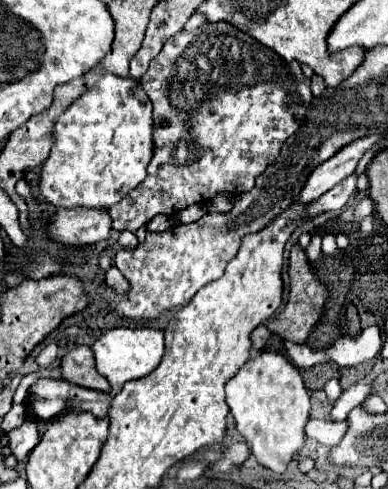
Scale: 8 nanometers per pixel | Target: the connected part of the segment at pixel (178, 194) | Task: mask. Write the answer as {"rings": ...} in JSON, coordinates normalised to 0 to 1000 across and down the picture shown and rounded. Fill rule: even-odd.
{"rings":[[[528,47],[513,59],[497,63],[461,63],[456,72],[446,72],[415,100],[415,108],[389,125],[379,149],[363,157],[363,178],[379,190],[379,198],[394,211],[394,333],[384,333],[384,350],[379,362],[322,403],[312,407],[312,415],[291,419],[281,427],[281,444],[291,452],[291,468],[302,472],[338,472],[348,476],[358,464],[369,464],[379,452],[389,452],[399,440],[446,440],[451,431],[472,431],[487,419],[518,415],[528,419],[534,411],[544,411],[559,395],[595,395],[595,399],[621,399],[631,391],[642,391],[657,374],[657,366],[693,342],[693,333],[704,333],[704,325],[714,325],[729,292],[745,284],[745,276],[755,276],[755,268],[765,268],[807,194],[802,194],[802,166],[776,149],[776,133],[771,129],[740,129],[735,121],[724,121],[709,104],[698,104],[693,96],[662,88],[662,80],[652,80],[647,72],[631,72],[631,63],[616,63],[611,55],[590,51],[590,47]]]}

